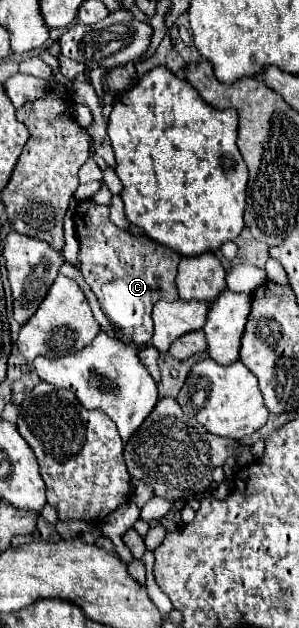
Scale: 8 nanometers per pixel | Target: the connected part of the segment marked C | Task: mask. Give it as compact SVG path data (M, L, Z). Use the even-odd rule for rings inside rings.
M83 201L75 213L75 231L81 245L81 273L91 291L97 295L107 319L119 327L119 331L135 341L147 345L153 337L153 305L161 299L179 299L175 287L175 275L179 255L141 233L129 233L109 221L109 209L95 201Z

